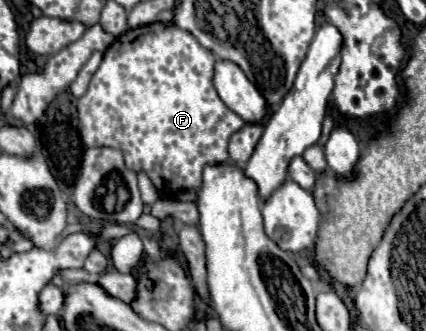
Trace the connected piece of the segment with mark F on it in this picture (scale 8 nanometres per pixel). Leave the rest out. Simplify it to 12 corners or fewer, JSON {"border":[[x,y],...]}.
{"border":[[128,29],[78,99],[84,145],[200,191],[244,121],[212,51]]}

